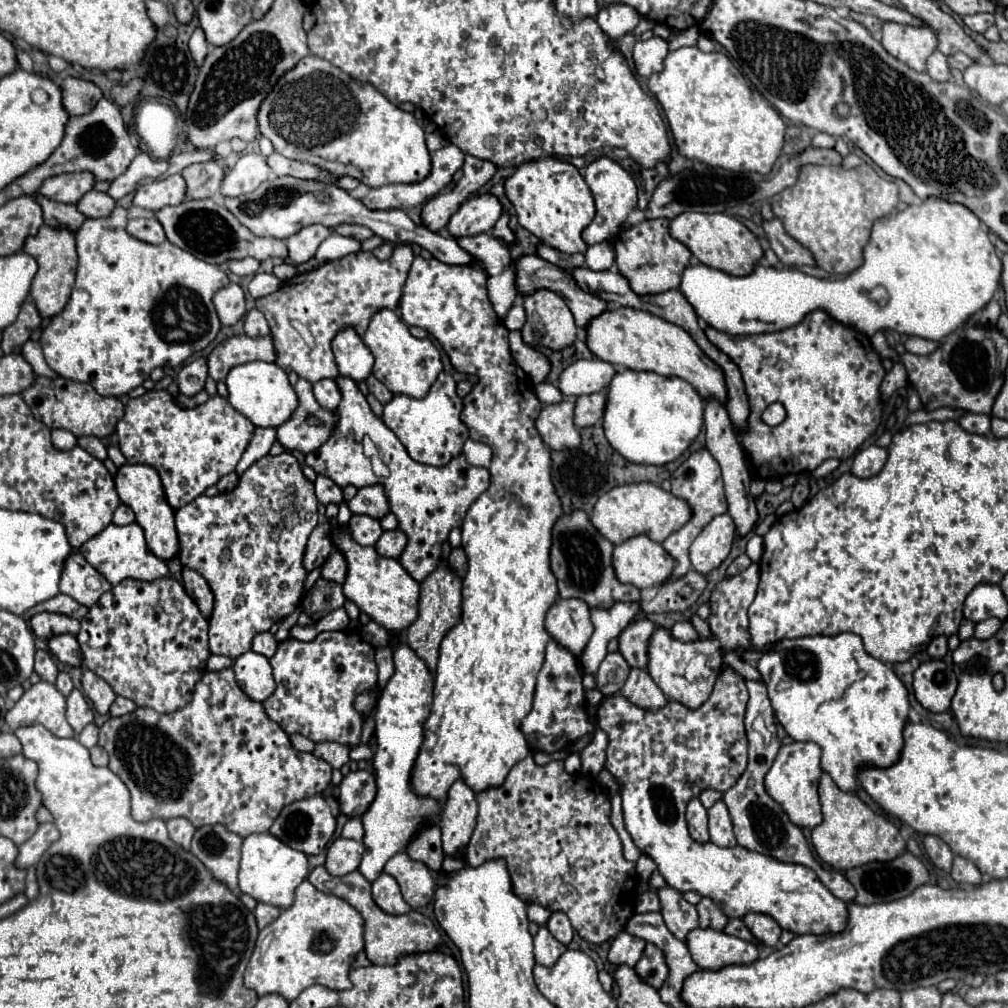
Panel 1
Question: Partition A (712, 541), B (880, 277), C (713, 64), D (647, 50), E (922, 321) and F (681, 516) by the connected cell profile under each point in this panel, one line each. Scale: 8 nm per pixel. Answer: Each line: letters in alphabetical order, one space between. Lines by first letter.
A
B E
C
D
F

